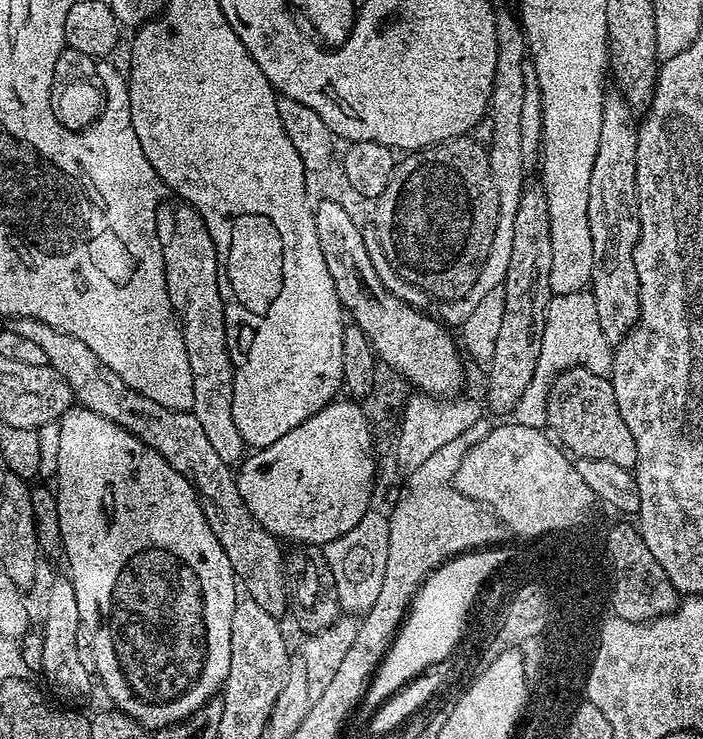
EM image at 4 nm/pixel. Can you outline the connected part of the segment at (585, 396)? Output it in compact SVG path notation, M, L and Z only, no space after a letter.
M583 366L566 369L552 383L548 395L547 427L556 431L555 439L573 457L618 462L629 470L636 467L634 434L630 434L630 426L622 418L618 398L614 398L614 386L607 376L594 374Z

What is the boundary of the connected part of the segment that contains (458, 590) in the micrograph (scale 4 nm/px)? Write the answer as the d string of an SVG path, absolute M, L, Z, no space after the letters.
M490 546L483 550L466 552L463 556L447 560L441 568L434 569L424 579L423 586L417 590L412 607L408 609L408 615L404 617L400 631L396 634L392 649L372 677L372 685L368 687L364 699L360 702L358 716L361 716L361 721L369 721L372 715L385 707L391 701L393 689L397 689L401 681L410 682L416 674L420 674L420 668L432 664L432 660L437 660L448 652L448 648L460 635L460 627L464 623L468 605L472 604L470 600L476 592L477 584L492 570L490 560Z

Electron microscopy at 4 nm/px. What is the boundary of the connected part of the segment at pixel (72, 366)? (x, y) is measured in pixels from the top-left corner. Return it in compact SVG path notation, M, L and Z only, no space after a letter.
M17 317L10 328L30 342L37 343L45 351L47 365L64 377L75 401L81 407L94 410L115 425L130 430L144 444L162 454L168 465L187 478L196 489L202 514L206 514L206 522L210 522L214 538L218 538L222 550L226 550L226 558L230 558L230 566L243 591L254 598L254 602L258 602L258 606L266 610L266 614L283 617L283 612L290 608L290 576L286 571L285 553L280 553L281 545L276 537L269 535L253 519L246 502L242 502L233 469L215 453L198 418L192 412L170 410L169 407L151 401L146 395L138 394L84 342L47 326L41 320Z

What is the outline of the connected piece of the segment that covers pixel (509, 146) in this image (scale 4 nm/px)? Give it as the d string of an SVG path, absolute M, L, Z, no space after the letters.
M502 10L496 12L496 41L498 42L498 58L494 70L494 86L492 98L488 102L490 120L492 116L492 137L486 140L490 174L494 178L494 186L498 190L498 226L494 226L494 242L490 242L490 254L486 254L486 262L482 262L482 270L478 270L478 278L474 278L474 286L465 296L456 300L445 300L439 305L439 319L445 325L456 324L462 326L466 318L477 306L482 298L490 294L490 290L501 287L512 265L514 254L514 217L518 215L518 202L522 198L526 181L526 169L522 162L522 134L518 130L522 122L522 94L526 77L526 41L523 27L515 15Z

